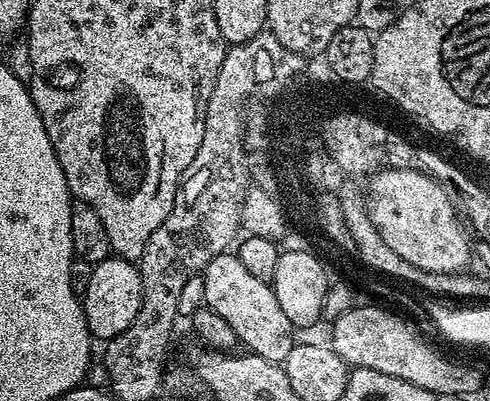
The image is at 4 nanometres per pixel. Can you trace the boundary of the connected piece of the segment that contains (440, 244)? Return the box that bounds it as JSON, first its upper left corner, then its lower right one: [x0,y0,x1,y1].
[372,173,470,270]

